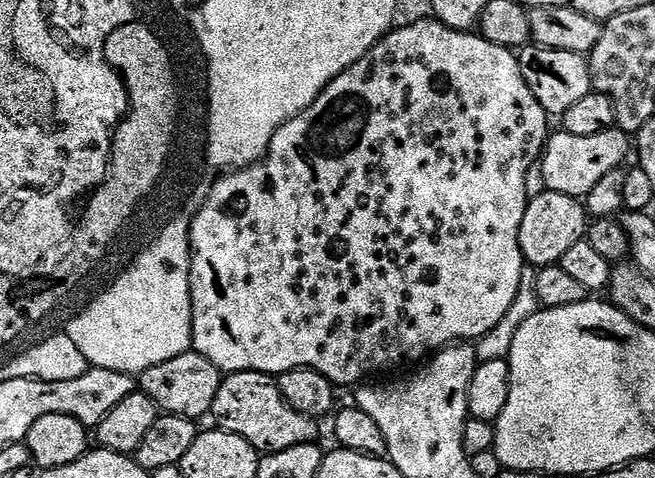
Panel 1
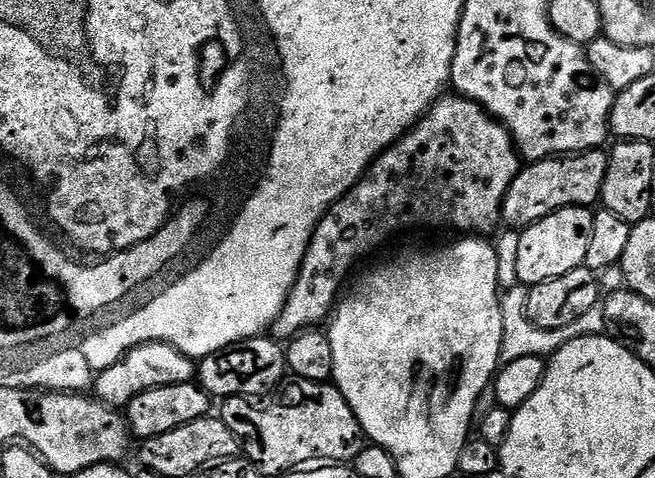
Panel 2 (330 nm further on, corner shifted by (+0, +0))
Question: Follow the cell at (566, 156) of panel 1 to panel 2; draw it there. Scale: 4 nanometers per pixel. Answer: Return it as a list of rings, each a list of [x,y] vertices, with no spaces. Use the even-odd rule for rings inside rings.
[[[604,150],[554,156],[521,167],[504,199],[503,223],[513,224],[516,230],[523,230],[529,224],[546,218],[551,212],[557,212],[559,208],[595,205],[600,200],[602,182],[606,178],[607,169],[608,152]]]

